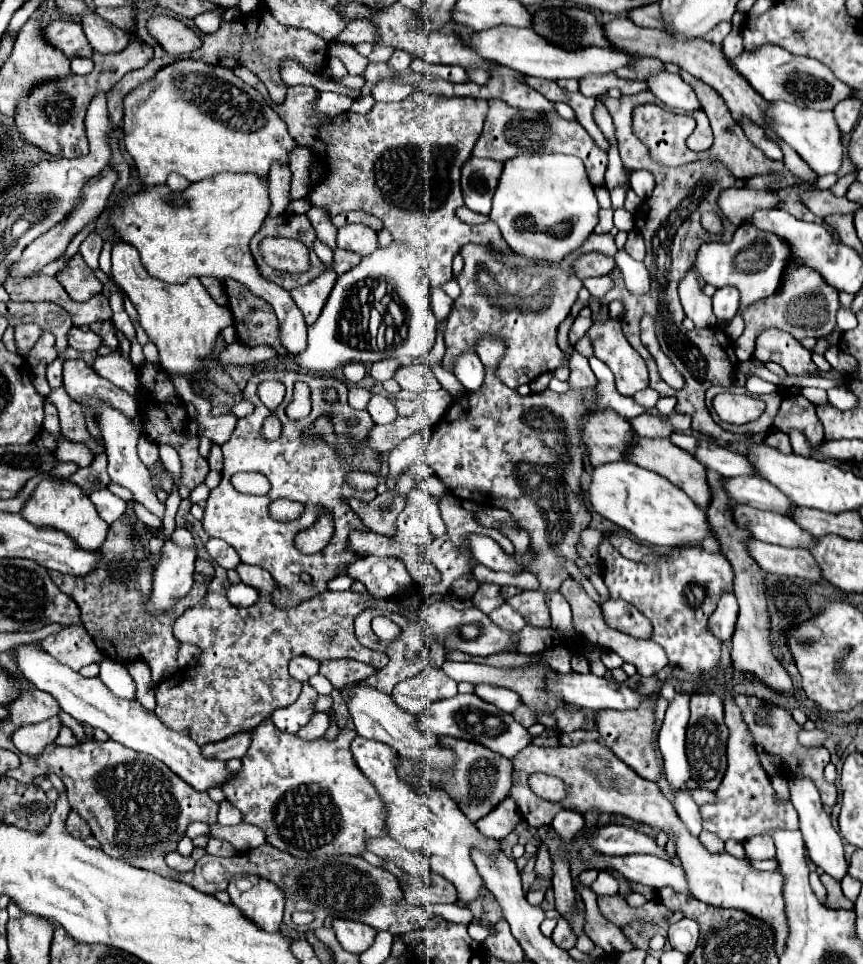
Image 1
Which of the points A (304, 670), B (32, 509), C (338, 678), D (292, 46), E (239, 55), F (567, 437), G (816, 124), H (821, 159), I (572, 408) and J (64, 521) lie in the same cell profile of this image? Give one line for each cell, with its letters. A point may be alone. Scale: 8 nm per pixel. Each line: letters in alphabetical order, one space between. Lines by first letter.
A
B J
C
D E
F I
G H

